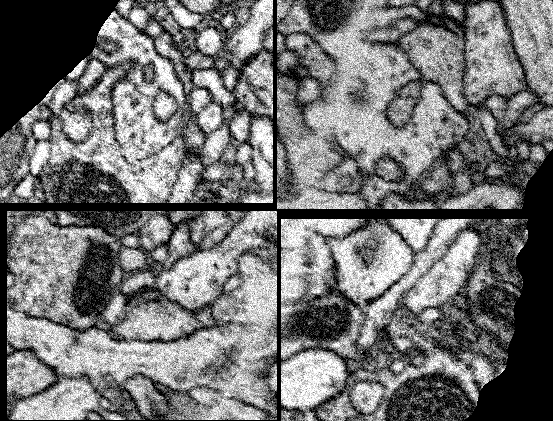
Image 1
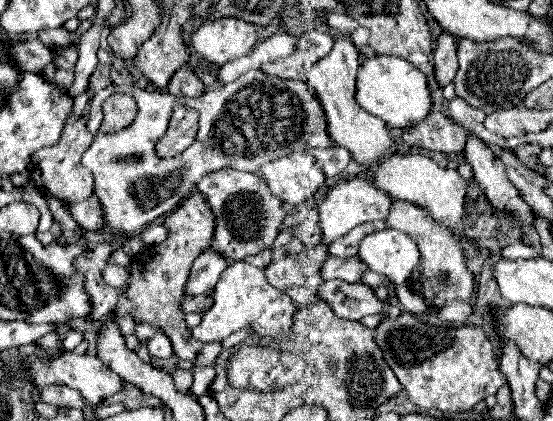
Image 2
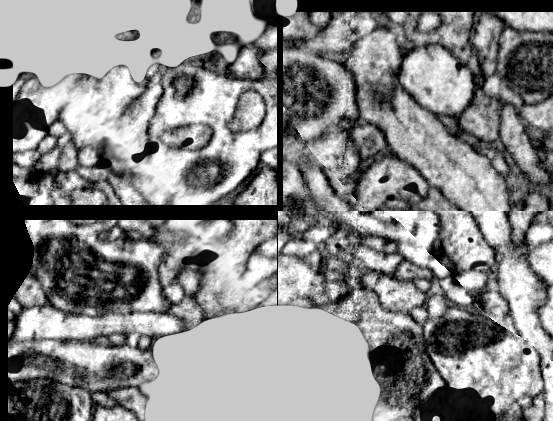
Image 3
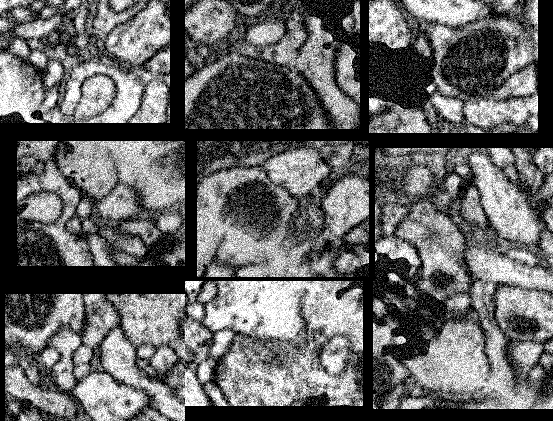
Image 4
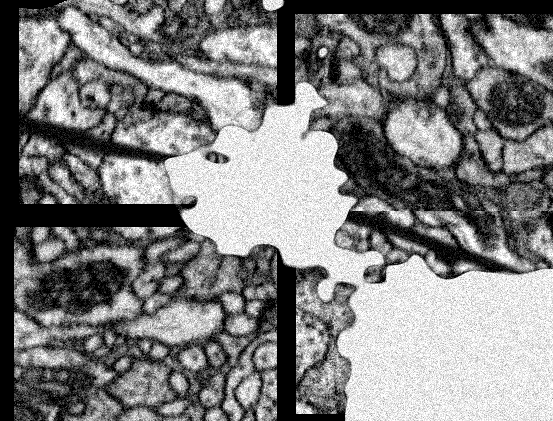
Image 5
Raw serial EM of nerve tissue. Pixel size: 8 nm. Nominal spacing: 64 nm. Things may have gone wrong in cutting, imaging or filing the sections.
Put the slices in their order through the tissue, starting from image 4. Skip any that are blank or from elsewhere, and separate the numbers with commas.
4, 2, 3, 1, 5

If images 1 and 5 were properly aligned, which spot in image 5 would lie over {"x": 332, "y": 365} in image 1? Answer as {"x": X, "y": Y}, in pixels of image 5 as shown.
{"x": 391, "y": 114}

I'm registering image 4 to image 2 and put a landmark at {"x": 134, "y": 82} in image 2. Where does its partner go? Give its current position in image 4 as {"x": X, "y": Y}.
{"x": 113, "y": 60}

